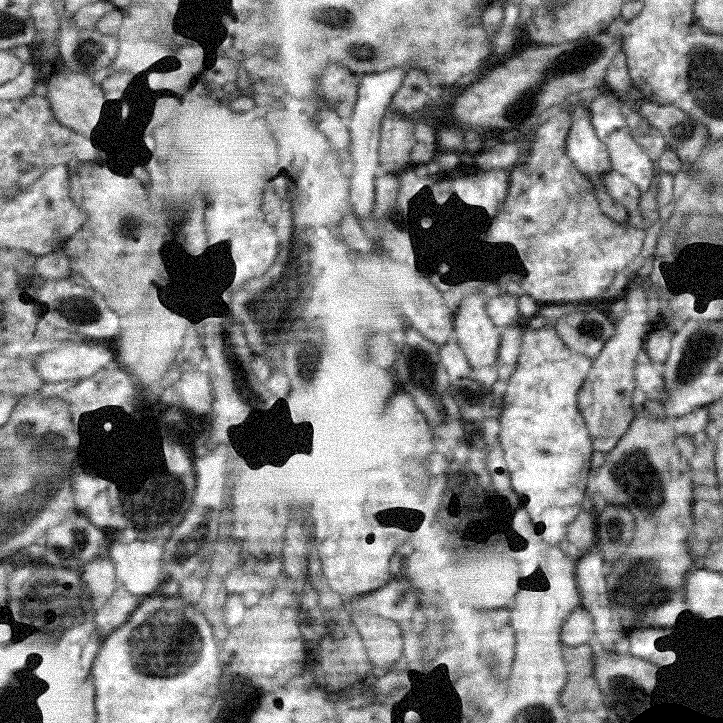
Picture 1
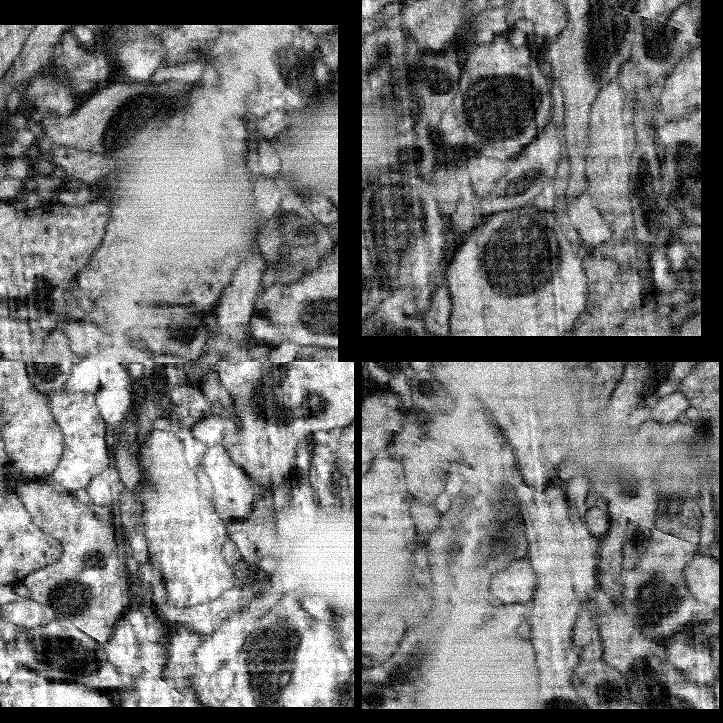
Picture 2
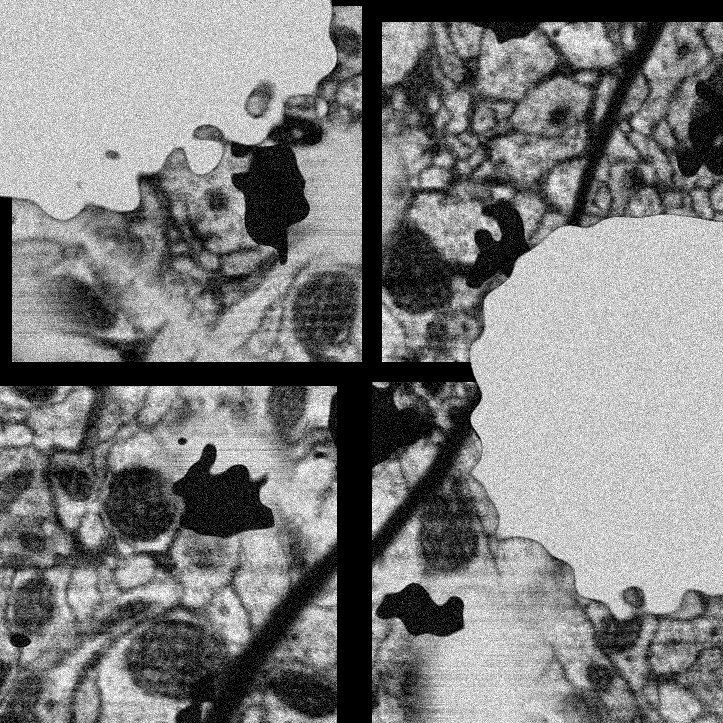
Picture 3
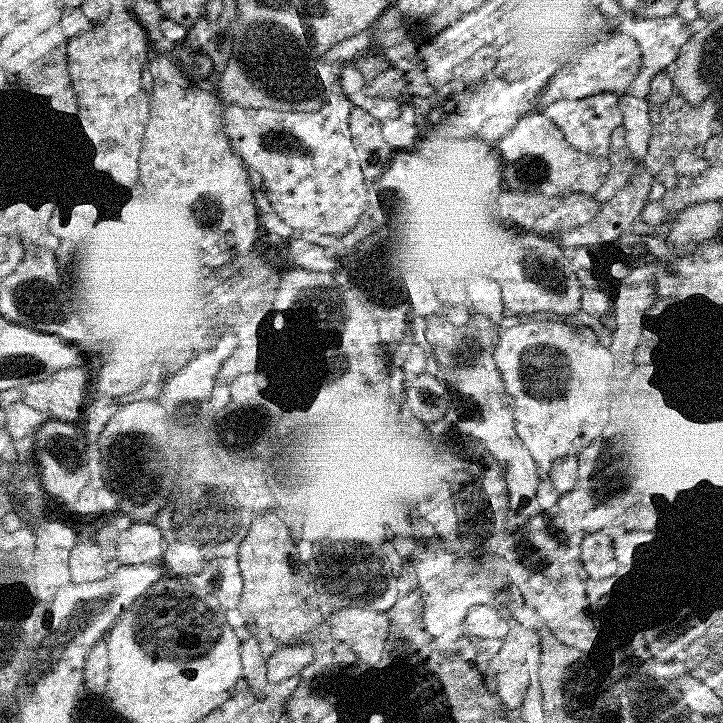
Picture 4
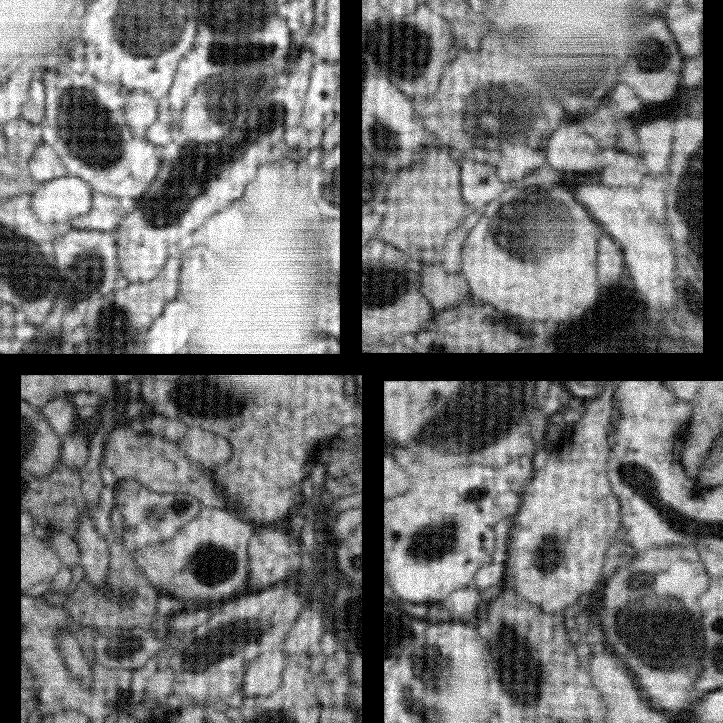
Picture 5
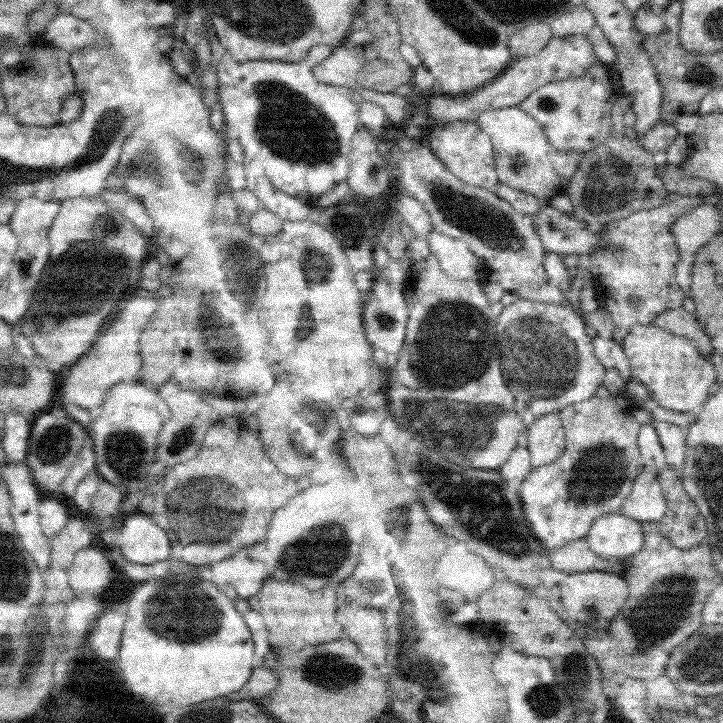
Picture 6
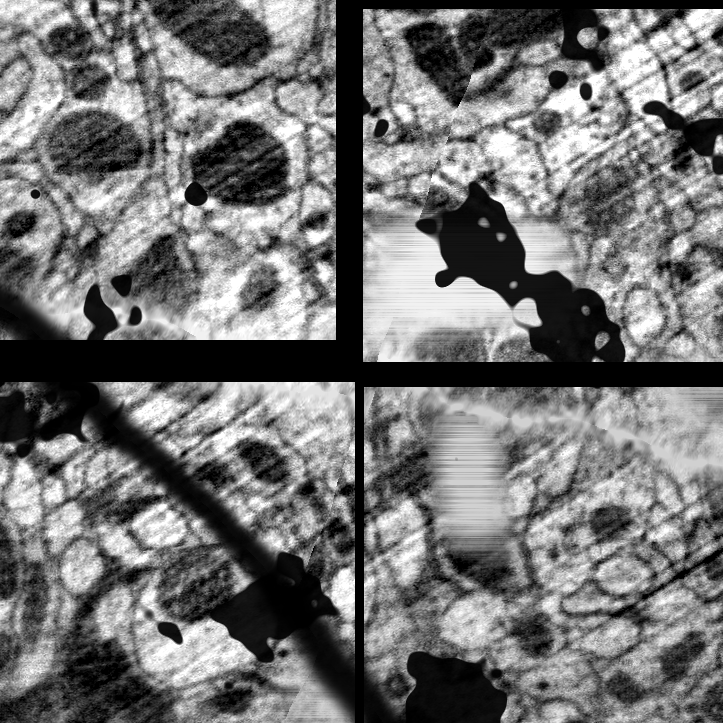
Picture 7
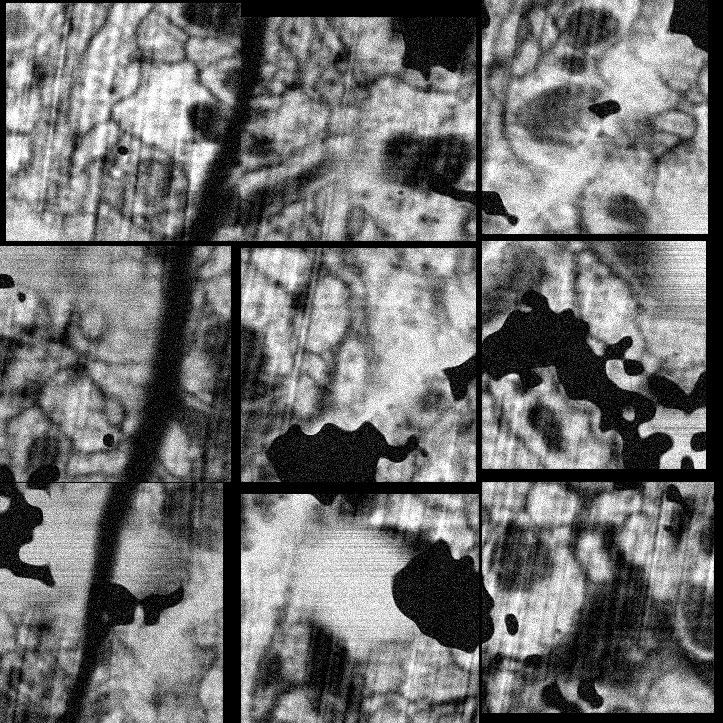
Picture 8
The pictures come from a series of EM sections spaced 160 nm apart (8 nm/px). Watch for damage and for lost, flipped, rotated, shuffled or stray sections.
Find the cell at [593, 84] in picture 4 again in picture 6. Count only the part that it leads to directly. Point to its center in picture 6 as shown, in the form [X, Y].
[566, 57]

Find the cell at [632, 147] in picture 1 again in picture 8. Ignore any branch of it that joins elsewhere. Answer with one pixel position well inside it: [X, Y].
[171, 111]

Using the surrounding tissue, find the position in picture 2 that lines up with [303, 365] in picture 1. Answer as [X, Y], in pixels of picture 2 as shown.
[264, 698]

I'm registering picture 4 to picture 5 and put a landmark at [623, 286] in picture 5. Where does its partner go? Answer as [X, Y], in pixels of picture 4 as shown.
[85, 677]

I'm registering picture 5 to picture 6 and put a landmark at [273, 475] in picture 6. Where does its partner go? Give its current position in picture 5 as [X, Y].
[439, 78]

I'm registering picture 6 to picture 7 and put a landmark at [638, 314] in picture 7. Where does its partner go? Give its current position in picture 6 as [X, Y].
[635, 292]

